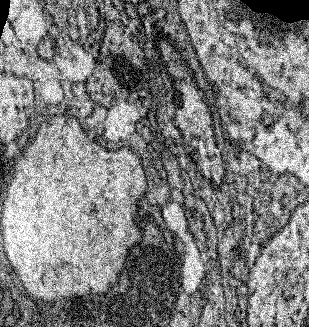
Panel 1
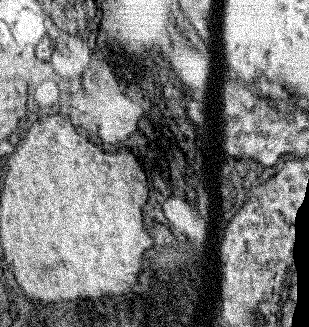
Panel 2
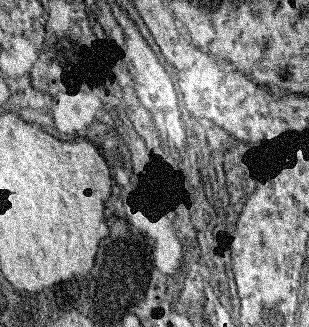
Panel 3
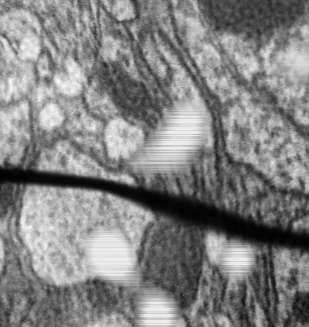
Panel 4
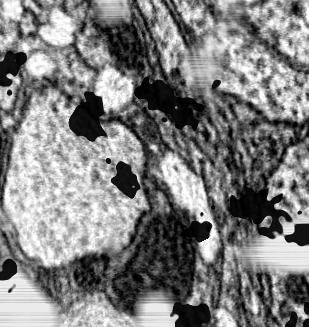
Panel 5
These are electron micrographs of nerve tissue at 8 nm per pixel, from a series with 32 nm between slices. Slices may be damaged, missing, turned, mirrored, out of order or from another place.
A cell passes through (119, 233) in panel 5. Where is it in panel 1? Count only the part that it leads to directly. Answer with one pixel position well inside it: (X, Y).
(68, 225)

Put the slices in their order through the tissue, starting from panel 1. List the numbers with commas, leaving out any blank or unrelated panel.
1, 2, 3, 4, 5

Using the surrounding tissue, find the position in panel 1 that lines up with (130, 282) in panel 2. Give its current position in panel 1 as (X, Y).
(112, 283)

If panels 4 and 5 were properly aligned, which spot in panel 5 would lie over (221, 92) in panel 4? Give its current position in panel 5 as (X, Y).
(196, 25)

